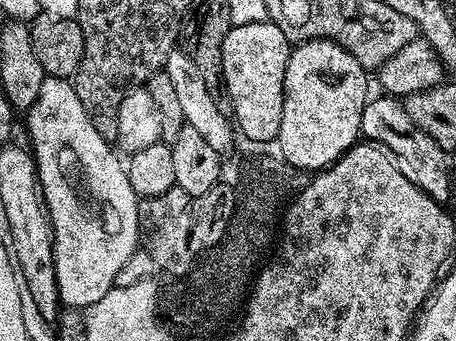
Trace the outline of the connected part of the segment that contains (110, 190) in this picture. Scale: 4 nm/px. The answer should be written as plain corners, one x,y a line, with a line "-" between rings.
45,76
42,83
42,91
38,91
38,99
34,99
34,107
26,110
28,117
28,133
32,136
31,152
36,158
36,171
40,174
40,191
44,194
44,208
48,211
48,219
52,227
53,263
56,266
57,291
60,293
60,305
69,309
85,310
88,305
98,302
115,285
115,277
122,270
126,261
133,252
138,249
140,240
140,224
138,223
138,207
140,201
137,198
134,187
130,187
128,171
123,160
119,161
117,150
104,138
98,135
94,123
90,123
90,115
82,108
82,102
76,94
76,86
67,77

